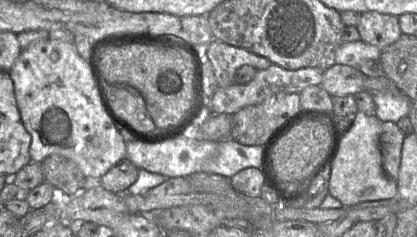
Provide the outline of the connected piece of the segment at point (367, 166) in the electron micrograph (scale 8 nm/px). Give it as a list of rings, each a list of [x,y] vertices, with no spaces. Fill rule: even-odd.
[[[358,110],[352,127],[344,134],[331,168],[329,193],[345,207],[397,197],[397,182],[383,169],[380,149],[381,126],[382,122],[376,115],[367,115]]]

